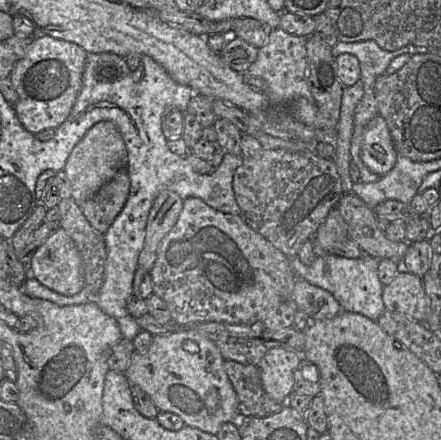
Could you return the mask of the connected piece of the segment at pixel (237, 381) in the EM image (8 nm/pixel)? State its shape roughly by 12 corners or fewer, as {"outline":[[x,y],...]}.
{"outline":[[225,360],[240,416],[264,395],[257,366]]}

